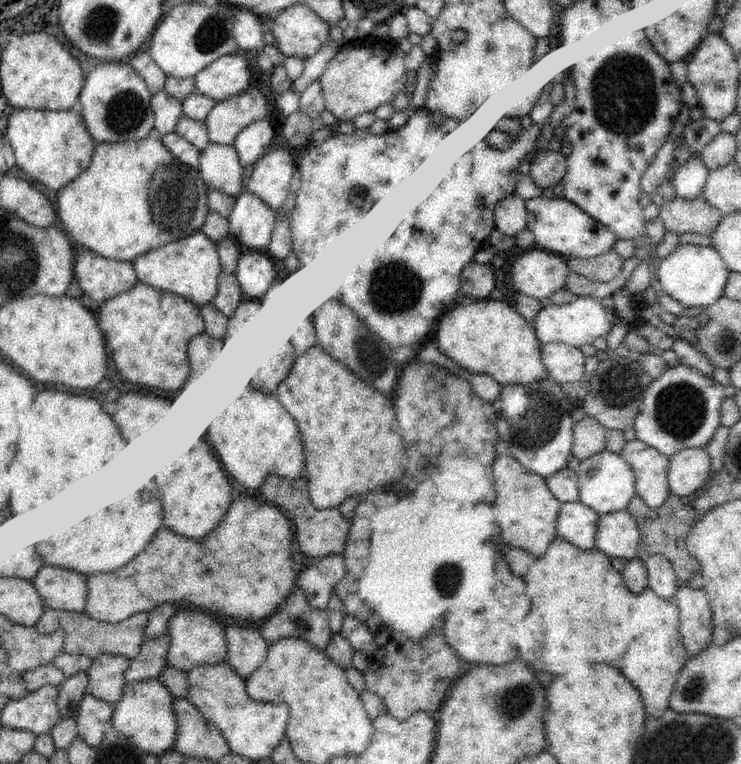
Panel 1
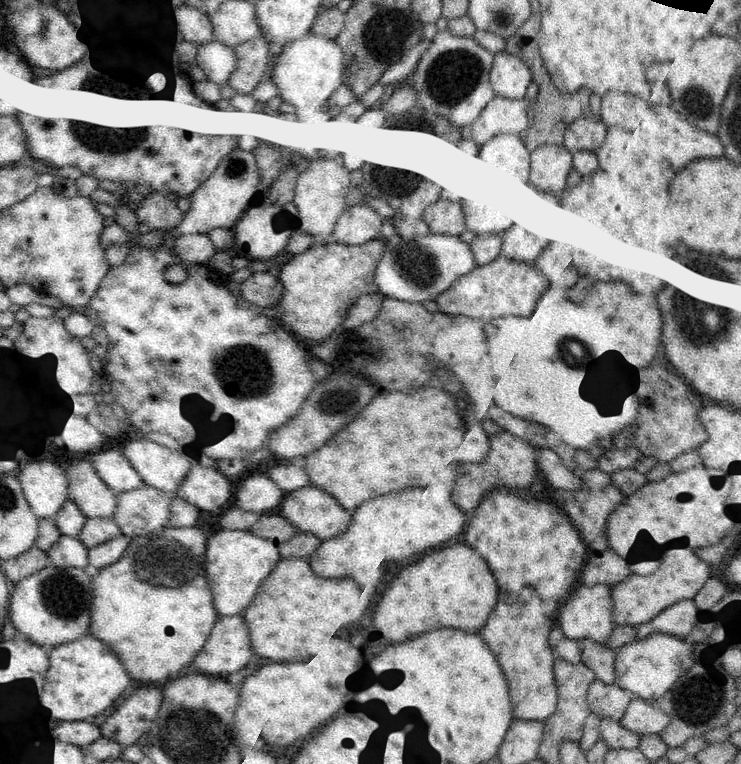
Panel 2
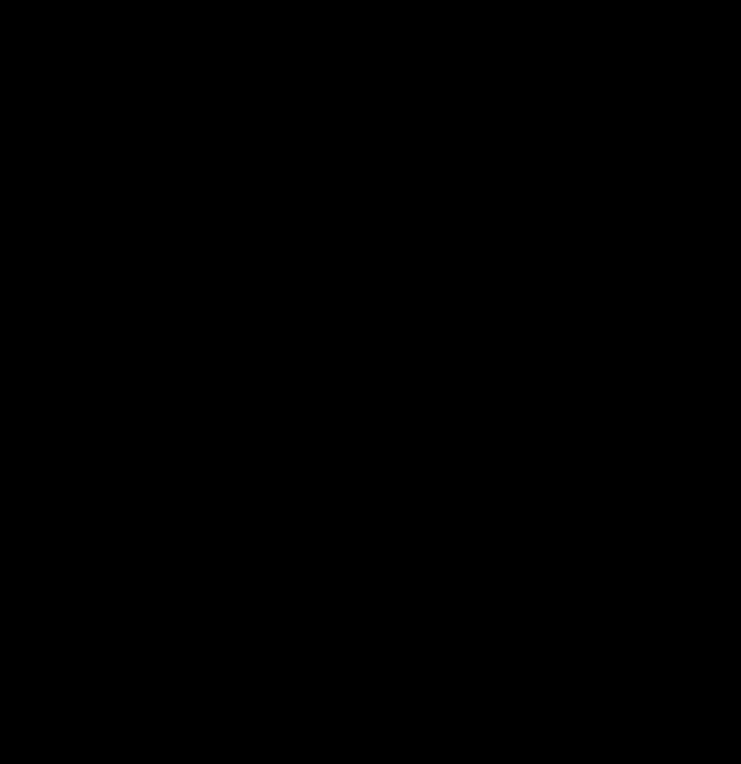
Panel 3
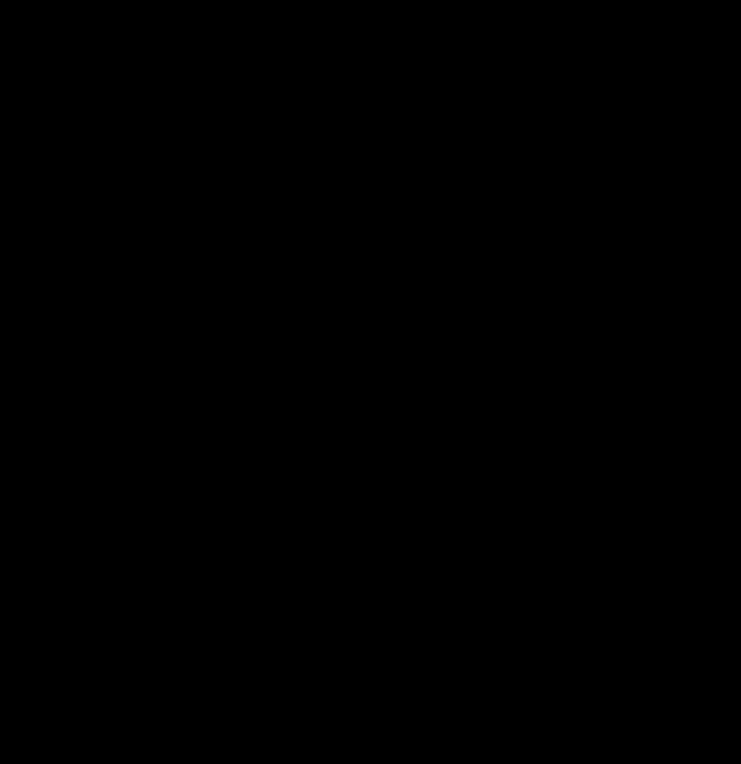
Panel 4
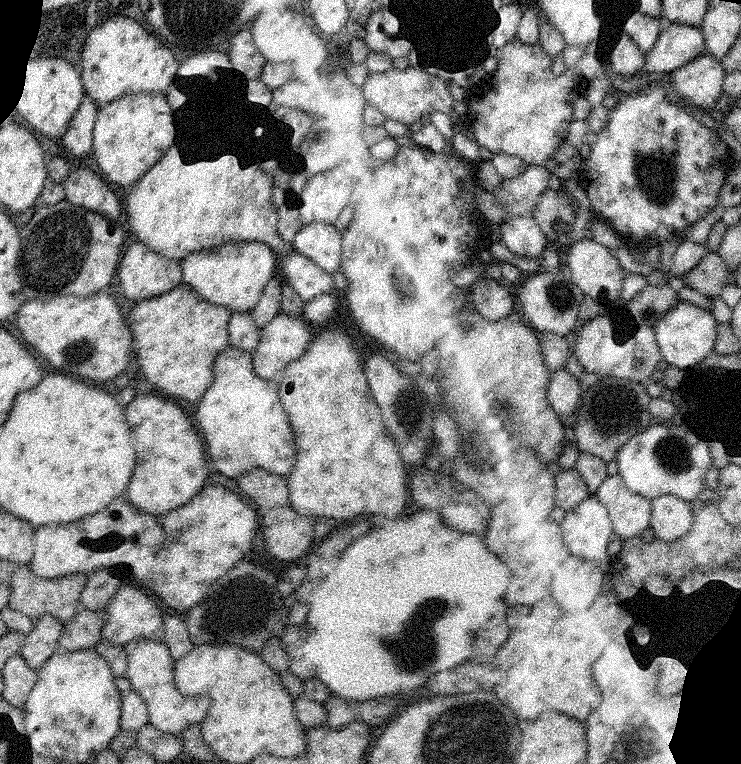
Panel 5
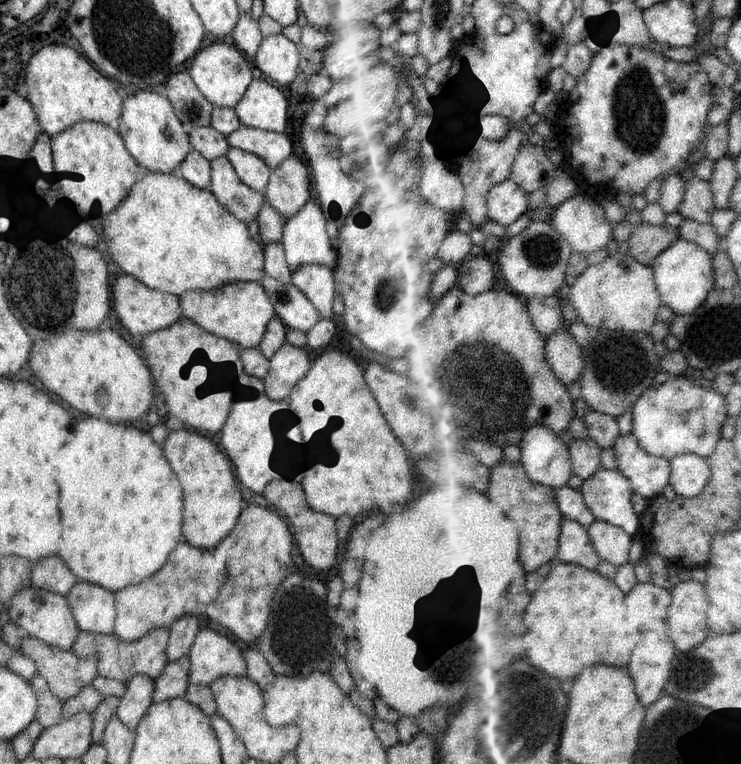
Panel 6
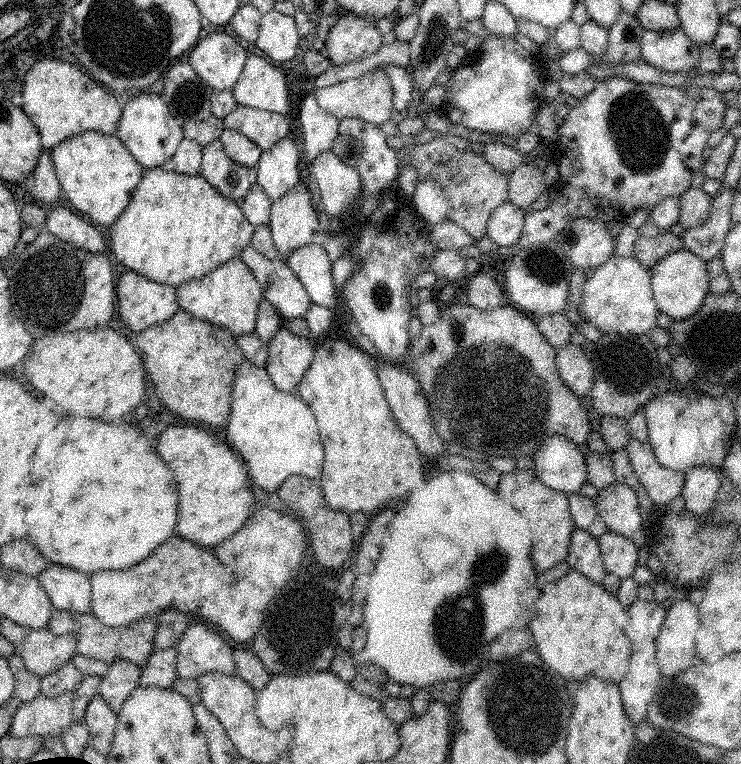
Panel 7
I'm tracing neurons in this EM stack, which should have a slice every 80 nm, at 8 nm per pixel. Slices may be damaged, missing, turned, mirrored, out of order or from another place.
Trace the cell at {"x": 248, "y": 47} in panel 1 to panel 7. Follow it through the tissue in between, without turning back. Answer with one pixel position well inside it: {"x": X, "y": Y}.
{"x": 278, "y": 37}

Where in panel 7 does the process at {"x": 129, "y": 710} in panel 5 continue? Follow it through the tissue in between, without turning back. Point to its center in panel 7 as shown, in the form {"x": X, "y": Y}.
{"x": 223, "y": 750}

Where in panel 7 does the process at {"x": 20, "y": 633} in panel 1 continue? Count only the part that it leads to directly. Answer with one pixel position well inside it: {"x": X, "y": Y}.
{"x": 44, "y": 652}

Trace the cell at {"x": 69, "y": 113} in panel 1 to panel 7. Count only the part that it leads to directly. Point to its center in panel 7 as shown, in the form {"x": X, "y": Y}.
{"x": 99, "y": 176}

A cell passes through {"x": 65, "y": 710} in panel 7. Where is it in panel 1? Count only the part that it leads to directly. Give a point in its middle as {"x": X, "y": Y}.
{"x": 40, "y": 712}

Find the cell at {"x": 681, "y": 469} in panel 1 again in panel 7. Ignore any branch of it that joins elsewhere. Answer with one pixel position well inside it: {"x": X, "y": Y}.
{"x": 701, "y": 487}

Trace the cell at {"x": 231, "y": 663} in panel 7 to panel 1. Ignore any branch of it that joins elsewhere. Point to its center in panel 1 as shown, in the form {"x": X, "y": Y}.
{"x": 198, "y": 639}

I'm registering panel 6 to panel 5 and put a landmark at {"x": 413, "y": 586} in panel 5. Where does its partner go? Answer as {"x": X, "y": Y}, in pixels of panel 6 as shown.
{"x": 433, "y": 574}

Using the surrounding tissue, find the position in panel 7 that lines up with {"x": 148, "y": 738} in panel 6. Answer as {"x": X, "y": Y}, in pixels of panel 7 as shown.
{"x": 126, "y": 718}

